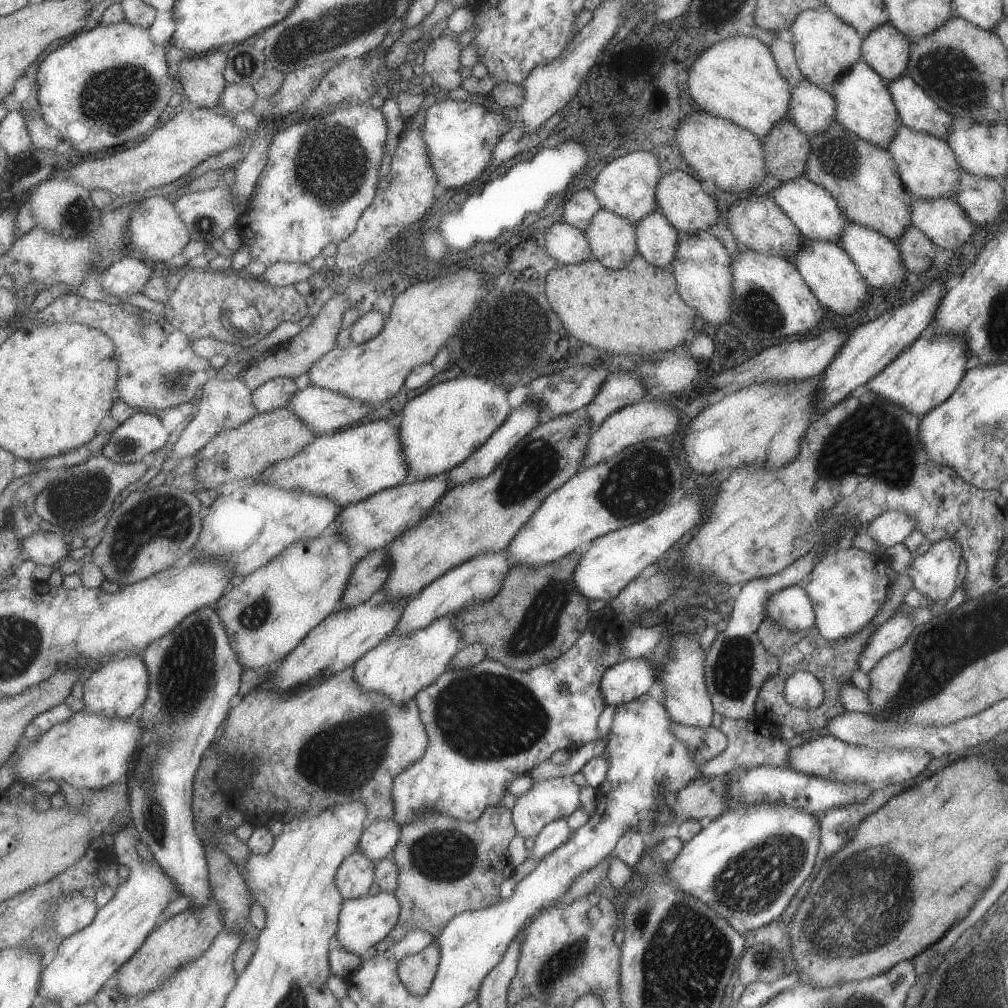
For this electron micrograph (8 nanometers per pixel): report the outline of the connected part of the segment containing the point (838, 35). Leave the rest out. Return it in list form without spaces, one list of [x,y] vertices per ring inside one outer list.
[[[825,5],[819,10],[807,9],[800,12],[789,30],[793,35],[791,44],[798,69],[805,79],[823,90],[829,91],[834,81],[860,59],[860,46],[864,35],[844,23]]]

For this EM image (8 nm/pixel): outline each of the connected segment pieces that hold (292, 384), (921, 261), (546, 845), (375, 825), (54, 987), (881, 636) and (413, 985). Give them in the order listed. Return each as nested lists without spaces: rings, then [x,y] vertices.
[[[279,377],[270,380],[254,391],[254,405],[259,413],[289,407],[298,390],[297,382],[292,378]]]
[[[913,225],[907,227],[895,242],[909,273],[921,274],[933,266],[933,256],[938,248],[918,228]]]
[[[566,818],[551,821],[543,827],[541,834],[536,838],[531,855],[540,862],[546,854],[557,850],[562,844],[568,843],[574,832]]]
[[[395,818],[373,821],[364,830],[359,850],[378,863],[393,857],[401,839],[402,828]]]
[[[134,824],[123,827],[110,840],[121,864],[131,867],[130,877],[123,881],[115,898],[99,909],[95,920],[83,930],[64,935],[54,959],[42,970],[40,1000],[63,1004],[71,1000],[74,1006],[95,1000],[99,991],[129,962],[146,943],[147,937],[161,924],[163,910],[178,895],[176,882],[157,864],[144,861],[135,846]]]
[[[895,612],[885,622],[879,625],[867,639],[867,644],[859,653],[858,669],[867,673],[883,658],[889,651],[899,648],[915,625],[910,617],[904,612]]]
[[[431,943],[418,955],[404,958],[399,967],[400,977],[413,994],[429,992],[440,965],[440,948]]]

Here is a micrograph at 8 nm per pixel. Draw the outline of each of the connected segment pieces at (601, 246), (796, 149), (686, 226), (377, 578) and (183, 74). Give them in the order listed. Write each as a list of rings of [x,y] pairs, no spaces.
[[[599,209],[586,230],[592,257],[604,267],[621,270],[638,254],[636,226],[607,209]]]
[[[781,119],[771,130],[760,139],[764,150],[766,174],[775,176],[781,183],[804,176],[809,154],[808,135],[801,132],[791,120]]]
[[[672,171],[660,176],[655,189],[655,198],[658,210],[678,231],[679,235],[695,235],[701,231],[711,231],[711,226],[719,222],[721,213],[715,200],[709,195],[709,191],[703,188],[693,176],[680,171]]]
[[[387,548],[363,553],[354,568],[338,610],[355,608],[383,590],[391,566]]]
[[[223,50],[183,57],[177,74],[182,96],[196,106],[214,107],[229,83],[225,76],[226,68],[227,53]]]

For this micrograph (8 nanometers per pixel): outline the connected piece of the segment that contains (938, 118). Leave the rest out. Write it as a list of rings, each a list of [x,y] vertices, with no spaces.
[[[906,74],[887,82],[892,103],[895,105],[901,124],[915,132],[922,132],[939,140],[946,140],[951,115]]]

